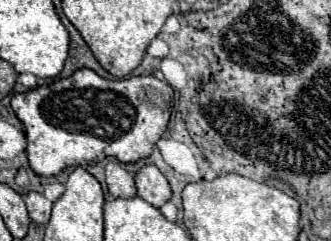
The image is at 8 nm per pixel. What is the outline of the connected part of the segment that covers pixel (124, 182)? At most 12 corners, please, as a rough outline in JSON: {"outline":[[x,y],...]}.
{"outline":[[116,161],[106,165],[114,197],[134,197],[134,177]]}

